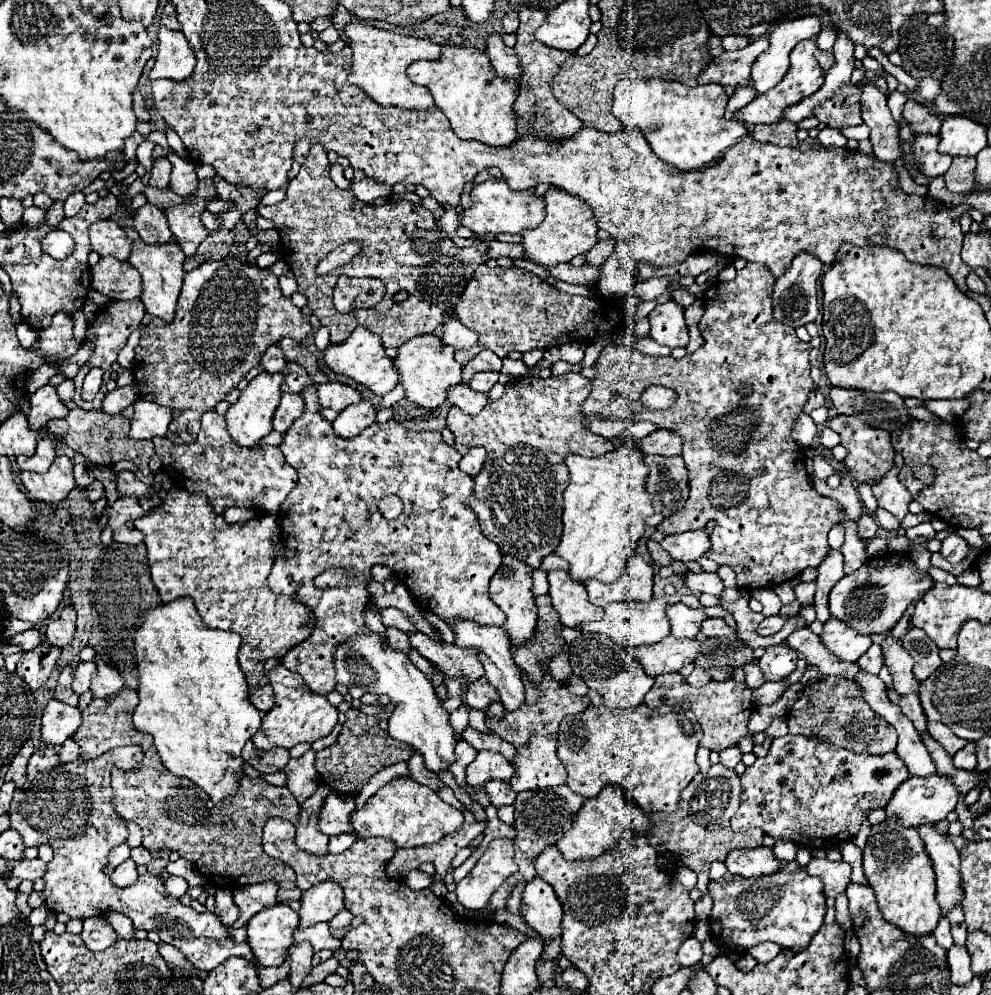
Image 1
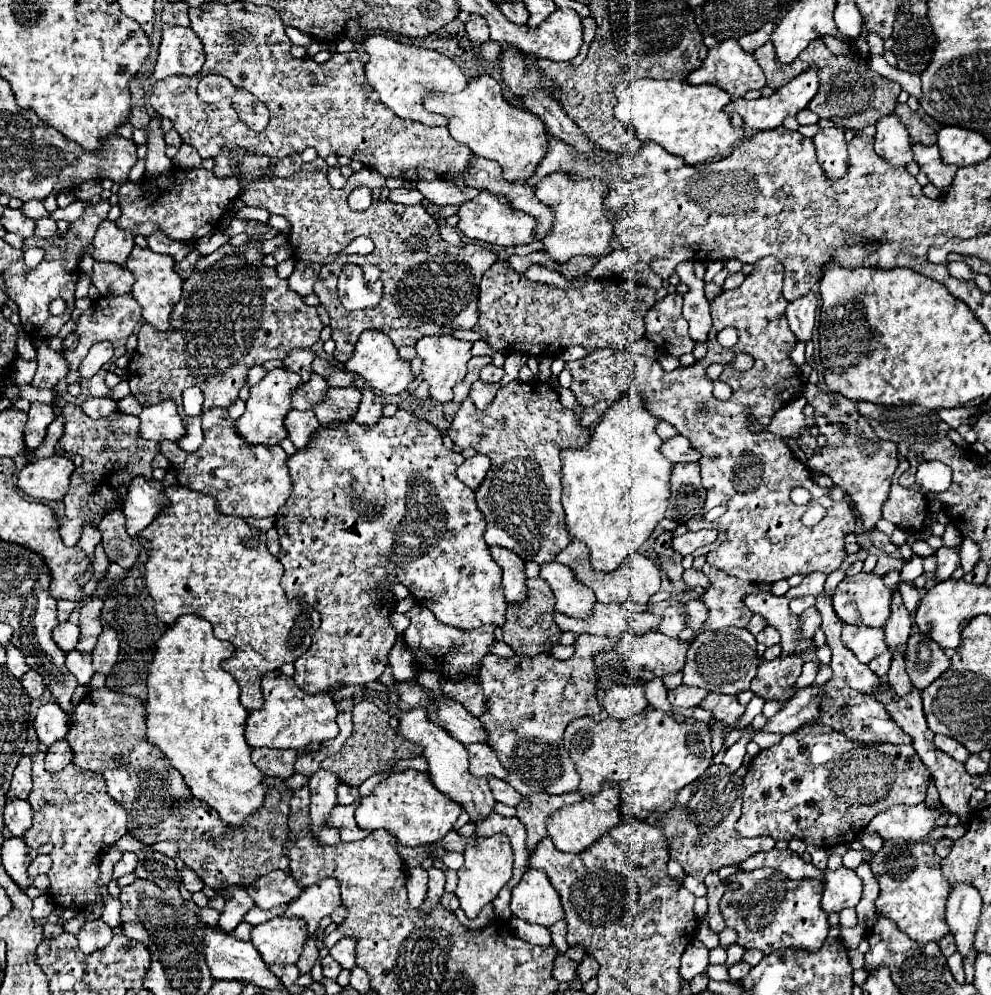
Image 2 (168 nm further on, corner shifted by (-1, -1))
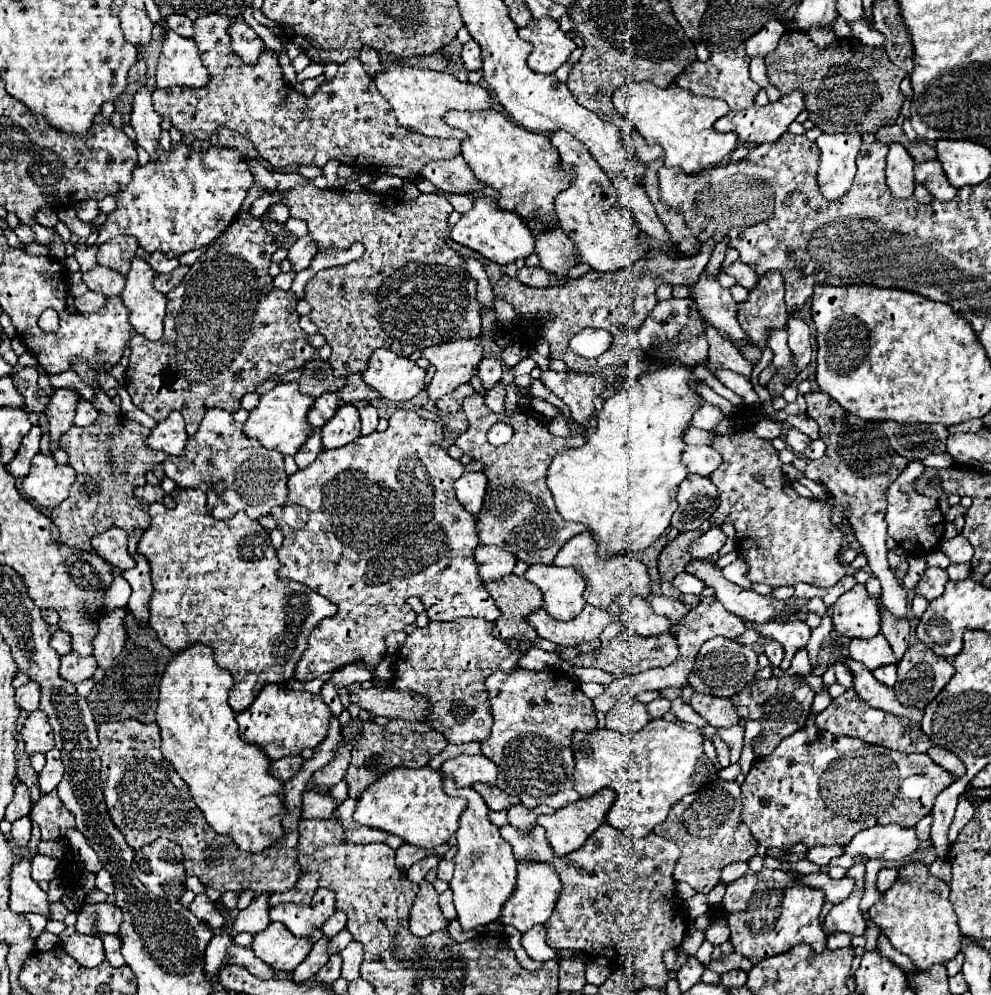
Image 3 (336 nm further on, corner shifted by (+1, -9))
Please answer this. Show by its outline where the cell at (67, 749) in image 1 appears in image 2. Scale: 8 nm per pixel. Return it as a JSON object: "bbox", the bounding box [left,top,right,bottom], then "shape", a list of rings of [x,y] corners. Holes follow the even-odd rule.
{"bbox":[46,739,72,771],"shape":[[[66,739],[58,741],[56,745],[50,745],[46,751],[46,771],[62,771],[72,761],[72,747]]]}

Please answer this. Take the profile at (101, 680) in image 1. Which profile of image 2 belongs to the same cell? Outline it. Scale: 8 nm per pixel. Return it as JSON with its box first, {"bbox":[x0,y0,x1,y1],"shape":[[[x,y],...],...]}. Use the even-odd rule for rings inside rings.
{"bbox":[92,627,118,675],"shape":[[[112,627],[102,629],[102,633],[98,635],[98,645],[92,651],[92,657],[94,657],[94,669],[98,673],[108,675],[118,657],[118,637]]]}

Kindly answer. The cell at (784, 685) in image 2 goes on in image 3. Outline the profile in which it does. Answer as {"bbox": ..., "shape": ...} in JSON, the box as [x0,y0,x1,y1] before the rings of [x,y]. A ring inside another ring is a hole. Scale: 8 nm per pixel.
{"bbox":[732,675,814,757],"shape":[[[800,675],[756,679],[754,683],[746,685],[738,695],[732,697],[732,703],[742,719],[758,719],[762,723],[762,735],[766,735],[766,743],[762,743],[762,747],[754,747],[756,757],[766,757],[784,737],[802,729],[808,719],[812,701],[814,691],[810,691],[810,685]]]}

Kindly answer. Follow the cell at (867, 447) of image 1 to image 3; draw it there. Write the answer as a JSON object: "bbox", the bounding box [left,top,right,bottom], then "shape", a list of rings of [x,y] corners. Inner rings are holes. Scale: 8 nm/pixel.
{"bbox":[804,391,908,619],"shape":[[[810,391],[804,395],[804,399],[808,405],[806,413],[820,425],[820,439],[826,443],[826,455],[822,459],[808,463],[806,477],[822,483],[828,489],[834,507],[842,509],[842,513],[848,517],[854,529],[854,537],[868,559],[870,573],[880,579],[882,607],[890,615],[904,619],[908,617],[908,591],[890,571],[886,561],[888,547],[886,547],[884,515],[886,515],[886,489],[904,471],[908,461],[890,447],[886,435],[878,429],[878,423],[854,417],[822,391]]]}

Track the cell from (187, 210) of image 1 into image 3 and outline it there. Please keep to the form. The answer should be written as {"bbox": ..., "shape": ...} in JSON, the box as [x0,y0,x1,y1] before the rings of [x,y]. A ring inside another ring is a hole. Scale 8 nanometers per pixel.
{"bbox":[96,143,254,257],"shape":[[[176,143],[172,153],[160,151],[158,163],[136,167],[128,187],[118,191],[116,209],[102,225],[96,243],[102,245],[116,235],[132,235],[148,253],[160,251],[166,257],[180,257],[186,251],[210,245],[236,217],[254,179],[248,163],[236,149],[210,147],[206,153],[194,153],[190,145]]]}

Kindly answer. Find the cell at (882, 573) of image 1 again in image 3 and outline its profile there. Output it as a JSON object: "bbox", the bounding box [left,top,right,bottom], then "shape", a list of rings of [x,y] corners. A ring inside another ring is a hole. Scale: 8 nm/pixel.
{"bbox":[832,585,880,639],"shape":[[[856,585],[838,597],[832,605],[834,629],[848,639],[870,639],[880,633],[880,601],[866,593],[864,585]]]}

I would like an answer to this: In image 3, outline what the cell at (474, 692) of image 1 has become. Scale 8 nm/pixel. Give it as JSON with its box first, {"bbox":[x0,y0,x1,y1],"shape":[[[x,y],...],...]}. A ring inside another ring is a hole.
{"bbox":[480,669,596,809],"shape":[[[514,669],[512,673],[496,671],[486,679],[494,725],[488,739],[480,741],[482,755],[492,759],[498,765],[498,781],[496,785],[506,791],[508,795],[518,795],[520,803],[526,807],[548,805],[552,809],[562,809],[580,799],[574,791],[574,757],[572,757],[572,733],[574,729],[586,729],[588,733],[596,731],[596,713],[592,701],[582,693],[582,689],[568,681],[566,673],[558,669],[548,671],[528,671],[528,669]]]}

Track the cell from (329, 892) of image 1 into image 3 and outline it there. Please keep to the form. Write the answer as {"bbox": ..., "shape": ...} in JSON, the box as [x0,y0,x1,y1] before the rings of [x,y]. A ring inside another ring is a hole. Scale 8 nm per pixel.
{"bbox":[270,889,336,943],"shape":[[[316,889],[310,905],[282,903],[270,909],[270,919],[284,923],[296,937],[316,943],[322,937],[322,925],[336,911],[336,895],[330,889]]]}

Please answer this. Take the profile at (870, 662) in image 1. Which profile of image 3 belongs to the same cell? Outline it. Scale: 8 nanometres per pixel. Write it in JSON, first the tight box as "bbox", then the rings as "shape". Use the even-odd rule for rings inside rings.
{"bbox":[872,665,896,685],"shape":[[[886,665],[886,667],[880,667],[880,669],[874,669],[872,671],[874,677],[884,683],[884,685],[894,685],[896,683],[896,665]]]}

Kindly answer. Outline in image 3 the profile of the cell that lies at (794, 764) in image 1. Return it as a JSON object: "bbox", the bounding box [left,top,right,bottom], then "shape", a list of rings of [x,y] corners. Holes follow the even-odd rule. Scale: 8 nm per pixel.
{"bbox":[742,723,954,849],"shape":[[[808,723],[804,729],[796,731],[794,735],[786,737],[780,741],[780,745],[766,757],[760,757],[754,761],[752,769],[748,771],[746,775],[746,781],[742,783],[742,823],[752,831],[752,837],[764,845],[764,847],[776,847],[776,849],[790,849],[792,845],[796,843],[804,843],[806,847],[816,847],[816,845],[848,845],[850,839],[862,831],[862,829],[868,829],[868,827],[874,827],[874,825],[886,825],[886,823],[898,823],[898,825],[904,825],[904,827],[912,827],[916,825],[924,815],[928,815],[934,807],[934,799],[938,797],[938,793],[942,789],[946,789],[950,783],[954,781],[954,777],[944,771],[942,767],[938,767],[934,761],[928,759],[926,753],[912,753],[912,755],[906,755],[906,753],[898,753],[898,751],[892,751],[892,749],[886,749],[886,747],[878,747],[878,745],[868,745],[860,739],[852,739],[852,737],[838,737],[838,735],[832,735],[828,731],[820,731],[820,727],[816,727],[814,723]]]}

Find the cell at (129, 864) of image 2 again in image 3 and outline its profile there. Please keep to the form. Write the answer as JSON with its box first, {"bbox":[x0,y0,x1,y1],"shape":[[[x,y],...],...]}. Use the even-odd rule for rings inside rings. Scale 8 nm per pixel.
{"bbox":[96,869,114,893],"shape":[[[102,869],[102,871],[98,871],[96,873],[96,887],[100,889],[100,891],[104,891],[104,893],[114,893],[114,879],[112,879],[112,875],[106,871],[106,869]]]}

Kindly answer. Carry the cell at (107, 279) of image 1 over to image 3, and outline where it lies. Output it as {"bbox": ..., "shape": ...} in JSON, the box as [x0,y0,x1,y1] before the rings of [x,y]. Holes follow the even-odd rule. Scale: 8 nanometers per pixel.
{"bbox":[84,267,126,297],"shape":[[[94,267],[92,271],[84,273],[84,283],[88,285],[90,291],[94,293],[102,293],[104,297],[114,297],[114,295],[120,295],[124,285],[126,285],[126,277],[108,269],[108,267]]]}

